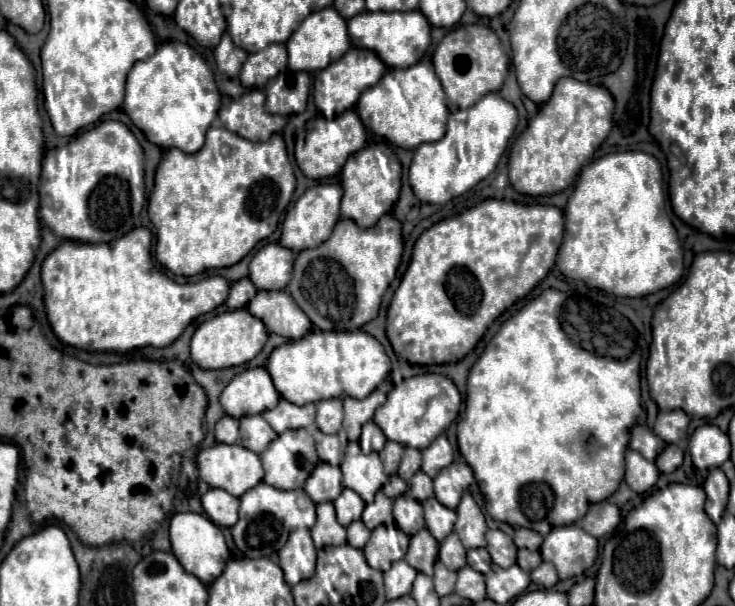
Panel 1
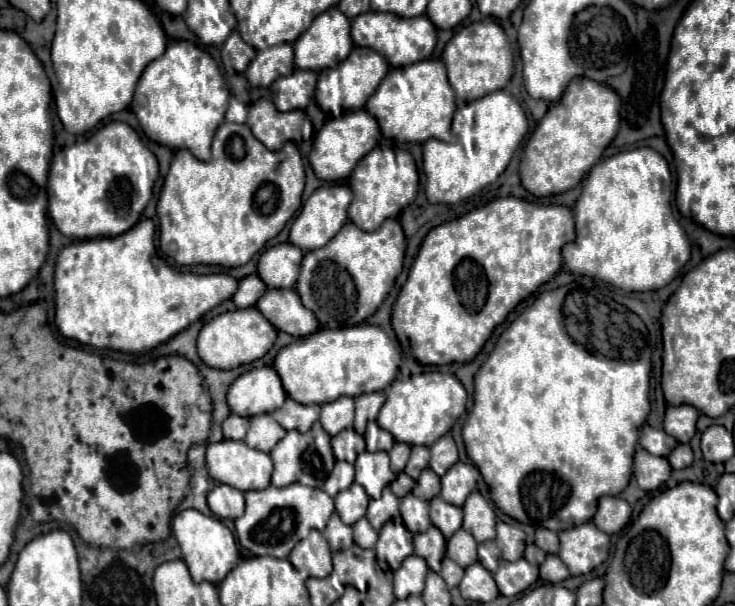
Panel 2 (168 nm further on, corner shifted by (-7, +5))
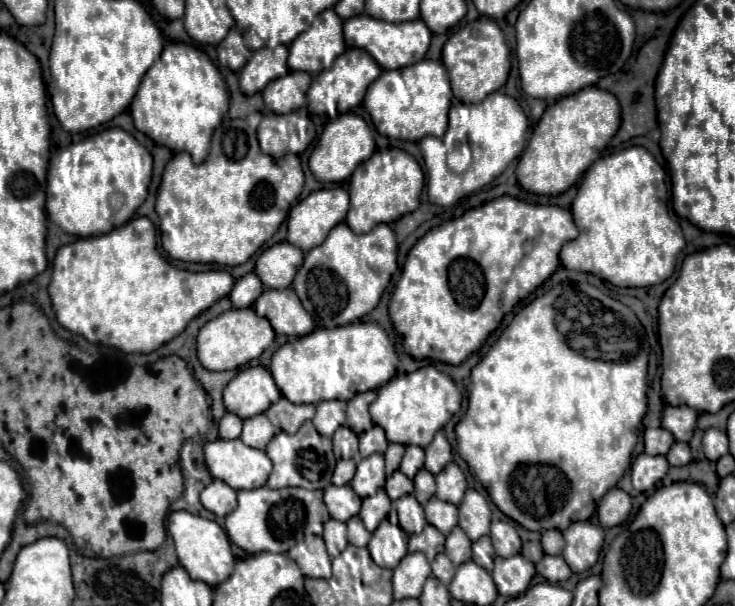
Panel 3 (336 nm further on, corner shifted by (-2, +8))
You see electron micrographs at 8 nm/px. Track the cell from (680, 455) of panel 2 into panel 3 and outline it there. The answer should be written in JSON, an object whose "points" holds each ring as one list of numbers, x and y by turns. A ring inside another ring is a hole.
{"points":[[676,442,670,448,670,452,666,454,666,458,668,458,670,466,686,466,692,456,690,456,690,448,688,448,686,442]]}

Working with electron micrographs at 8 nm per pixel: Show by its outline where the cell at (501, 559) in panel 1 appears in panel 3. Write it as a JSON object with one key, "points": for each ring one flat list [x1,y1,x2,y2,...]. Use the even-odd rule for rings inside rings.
{"points":[[500,520,492,522,490,538,492,538,492,544,496,548,496,554,502,556,502,558,514,556,522,548,522,540,520,540,516,528,512,524,508,524,508,522,500,522]]}

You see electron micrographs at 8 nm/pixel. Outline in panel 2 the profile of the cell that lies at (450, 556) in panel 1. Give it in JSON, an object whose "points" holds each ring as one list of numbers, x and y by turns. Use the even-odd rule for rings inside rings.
{"points":[[459,529,447,541,447,557,461,567,469,567,477,561,477,541,465,529]]}

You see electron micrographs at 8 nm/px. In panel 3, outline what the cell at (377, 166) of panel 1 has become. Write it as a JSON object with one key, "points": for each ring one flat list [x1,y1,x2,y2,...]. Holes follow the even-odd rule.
{"points":[[400,148,378,149,368,162,362,162,348,184,350,208,346,224,356,234,366,234,376,224,392,224,408,212,414,212,420,204,420,192,424,188,424,172,420,164]]}

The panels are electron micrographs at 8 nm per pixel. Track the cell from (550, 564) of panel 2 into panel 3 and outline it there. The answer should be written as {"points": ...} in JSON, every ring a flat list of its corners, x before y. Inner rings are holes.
{"points":[[544,556,538,564,536,564,536,572,542,574,548,582,556,584,556,582,564,582,570,578,572,570,570,566,564,562,562,556]]}

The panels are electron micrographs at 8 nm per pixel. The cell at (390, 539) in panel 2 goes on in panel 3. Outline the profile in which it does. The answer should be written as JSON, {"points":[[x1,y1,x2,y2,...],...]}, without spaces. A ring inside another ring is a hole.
{"points":[[384,520,372,534,368,550,378,566,396,568,400,560,406,556,406,542,408,542,406,532,400,530,400,526,394,526,388,520]]}

